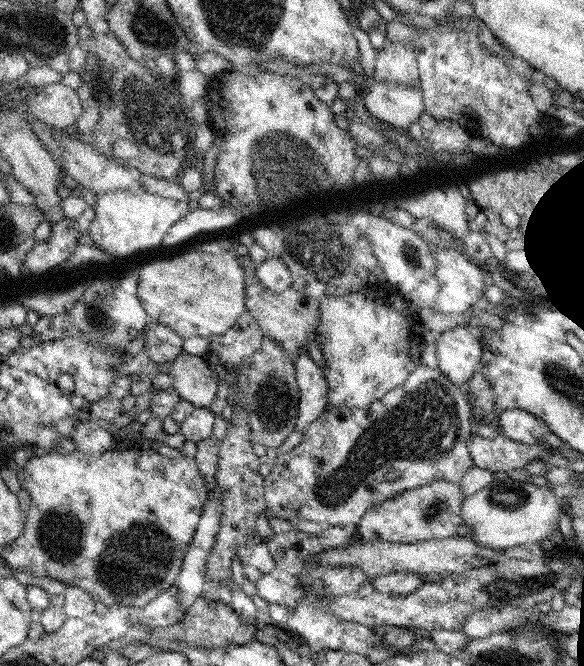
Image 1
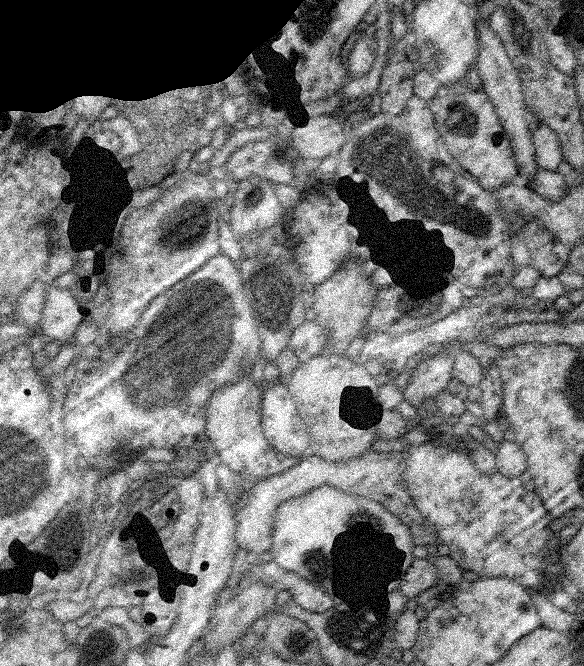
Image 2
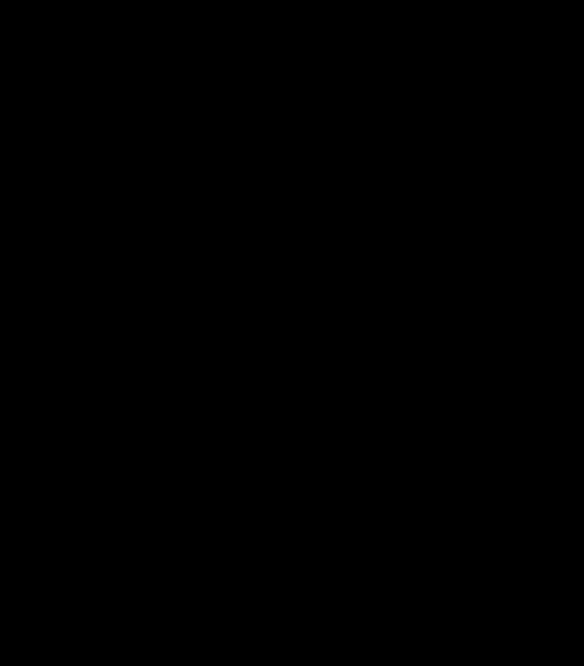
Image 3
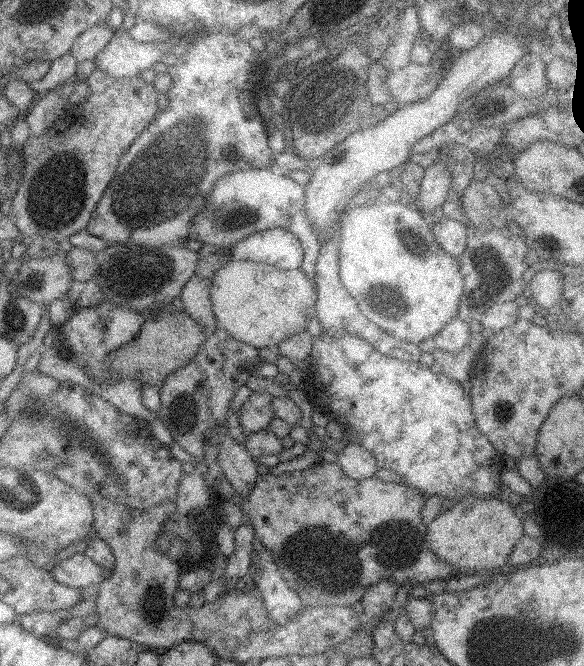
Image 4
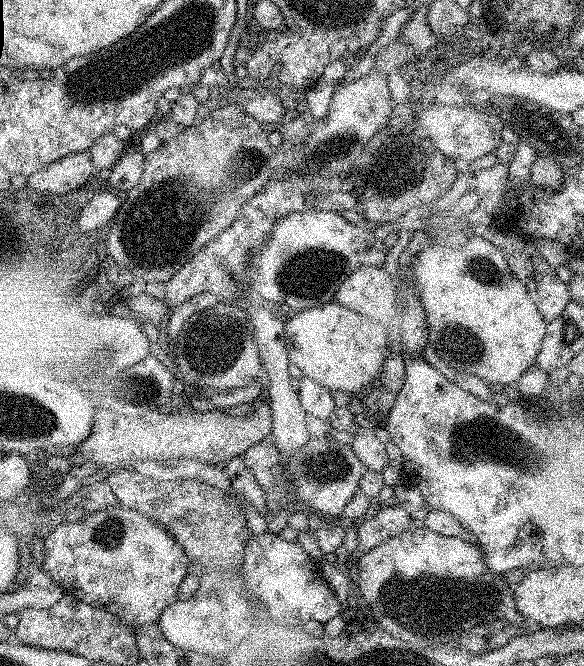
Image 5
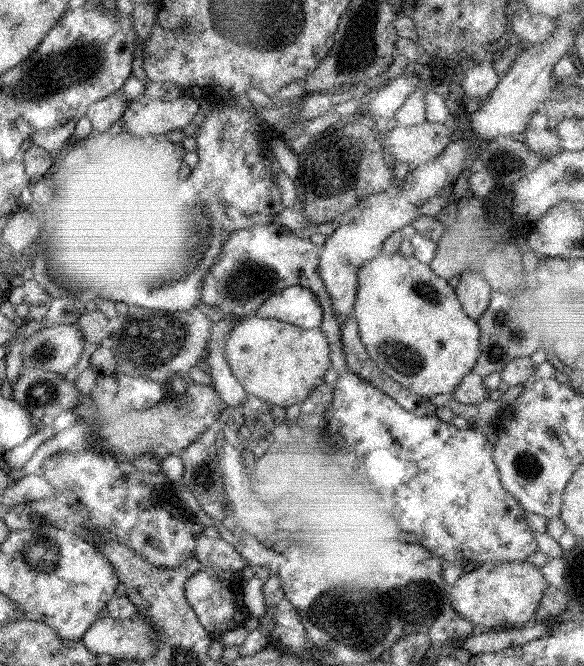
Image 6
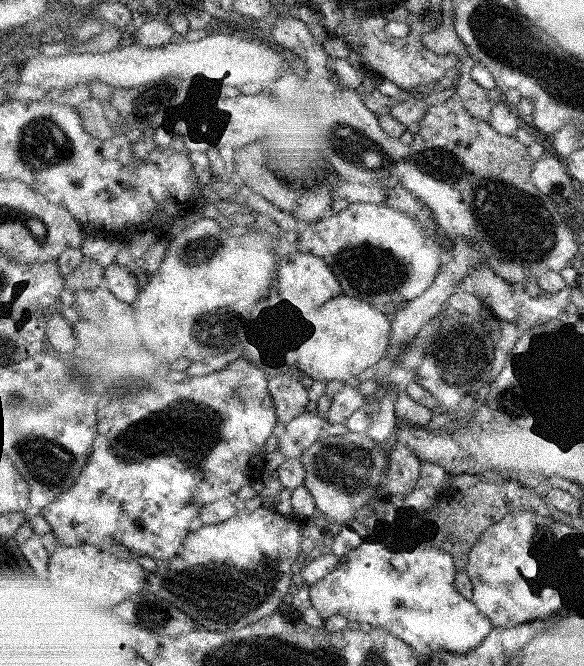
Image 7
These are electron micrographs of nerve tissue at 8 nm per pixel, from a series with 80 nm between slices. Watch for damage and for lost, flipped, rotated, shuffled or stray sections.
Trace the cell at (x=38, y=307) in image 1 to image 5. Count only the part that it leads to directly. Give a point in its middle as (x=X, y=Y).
(x=479, y=319)

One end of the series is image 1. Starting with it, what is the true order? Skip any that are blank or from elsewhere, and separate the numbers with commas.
1, 2, 4, 6, 5, 7

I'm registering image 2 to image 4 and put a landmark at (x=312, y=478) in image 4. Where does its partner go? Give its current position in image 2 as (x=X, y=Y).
(x=516, y=406)

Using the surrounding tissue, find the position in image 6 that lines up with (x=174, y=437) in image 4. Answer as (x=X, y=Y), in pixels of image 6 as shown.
(x=199, y=498)

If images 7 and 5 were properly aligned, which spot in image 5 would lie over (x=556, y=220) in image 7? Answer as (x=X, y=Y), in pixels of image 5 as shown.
(x=123, y=210)

